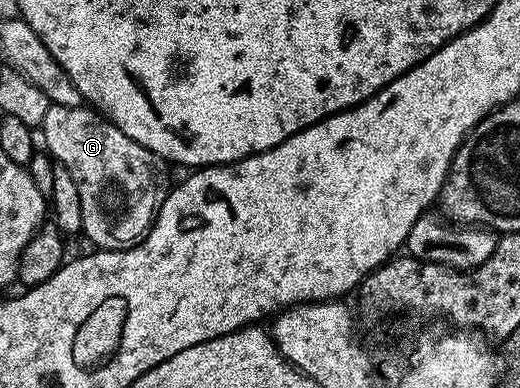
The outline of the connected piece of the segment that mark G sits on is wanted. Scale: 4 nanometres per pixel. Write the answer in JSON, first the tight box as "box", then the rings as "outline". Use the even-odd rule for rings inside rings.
{"box":[40,104,167,249],"outline":[[[51,104],[48,107],[48,115],[44,115],[42,120],[40,137],[41,140],[42,137],[46,140],[45,152],[57,164],[68,167],[76,188],[80,190],[82,233],[94,244],[91,246],[98,249],[128,249],[131,245],[139,244],[154,224],[154,216],[158,214],[158,209],[166,198],[167,162],[155,157],[152,151],[148,151],[140,143],[128,139],[124,131],[117,129],[101,113],[82,105],[64,107]]]}

